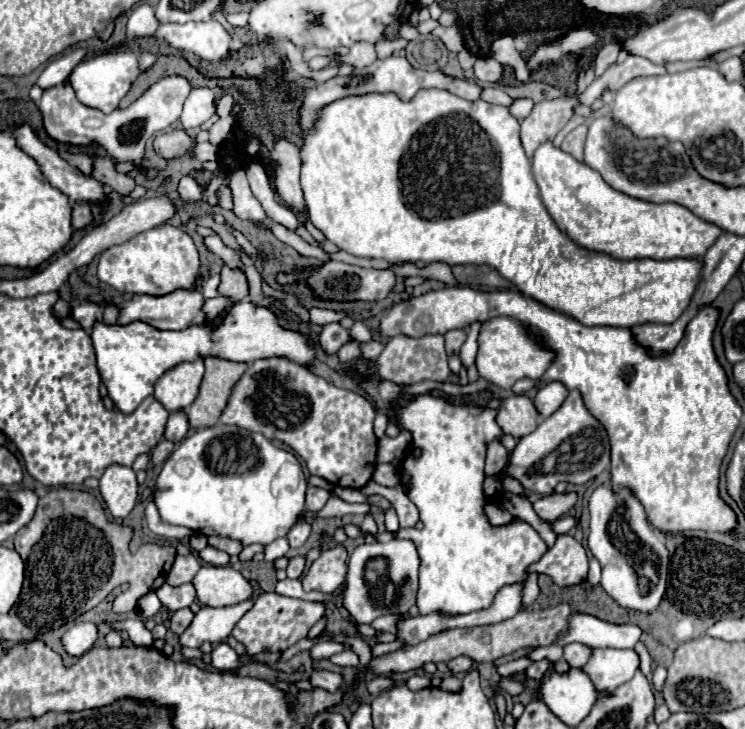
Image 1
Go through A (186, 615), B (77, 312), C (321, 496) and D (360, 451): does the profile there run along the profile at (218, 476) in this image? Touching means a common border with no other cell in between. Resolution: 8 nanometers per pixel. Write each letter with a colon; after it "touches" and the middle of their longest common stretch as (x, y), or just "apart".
A: apart
B: apart
C: touches (305, 498)
D: touches (246, 430)

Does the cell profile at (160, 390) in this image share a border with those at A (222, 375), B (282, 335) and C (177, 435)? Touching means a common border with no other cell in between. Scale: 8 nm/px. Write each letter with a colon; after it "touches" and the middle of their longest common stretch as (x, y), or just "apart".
A: touches (199, 386)
B: touches (171, 368)
C: touches (176, 410)

